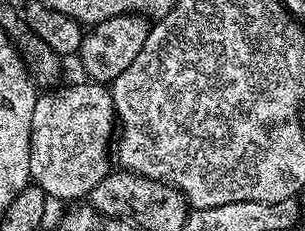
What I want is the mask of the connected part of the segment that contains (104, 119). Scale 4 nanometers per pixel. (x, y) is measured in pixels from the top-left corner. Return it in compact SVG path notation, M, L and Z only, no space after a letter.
M93 81L81 82L47 90L47 95L39 94L36 109L32 109L30 177L33 186L44 189L51 200L85 200L112 170L116 116L110 87Z

